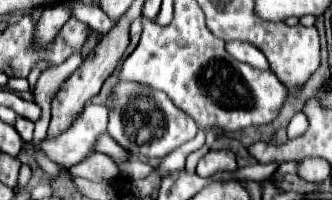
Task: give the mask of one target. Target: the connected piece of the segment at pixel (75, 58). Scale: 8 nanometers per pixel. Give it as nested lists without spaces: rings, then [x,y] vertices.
[[[82,52],[72,54],[66,62],[62,62],[60,66],[48,68],[36,82],[36,102],[42,106],[42,118],[36,122],[36,130],[34,130],[34,140],[44,140],[46,130],[48,130],[48,122],[50,122],[50,100],[54,98],[54,94],[58,92],[60,84],[64,80],[68,80],[68,76],[80,66],[82,62]]]

